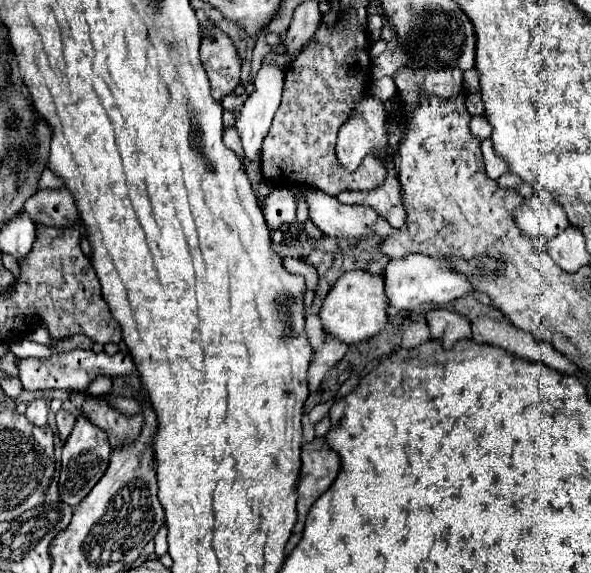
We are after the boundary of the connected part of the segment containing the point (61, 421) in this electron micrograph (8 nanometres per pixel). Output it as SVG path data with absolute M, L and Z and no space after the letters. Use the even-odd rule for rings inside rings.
M59 410L57 412L57 432L59 432L59 438L61 442L65 442L73 430L73 424L75 424L75 418L67 412L67 410Z

